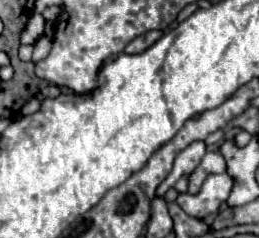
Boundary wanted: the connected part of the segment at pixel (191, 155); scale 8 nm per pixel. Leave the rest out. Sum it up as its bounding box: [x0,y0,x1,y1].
[157,142,205,198]

